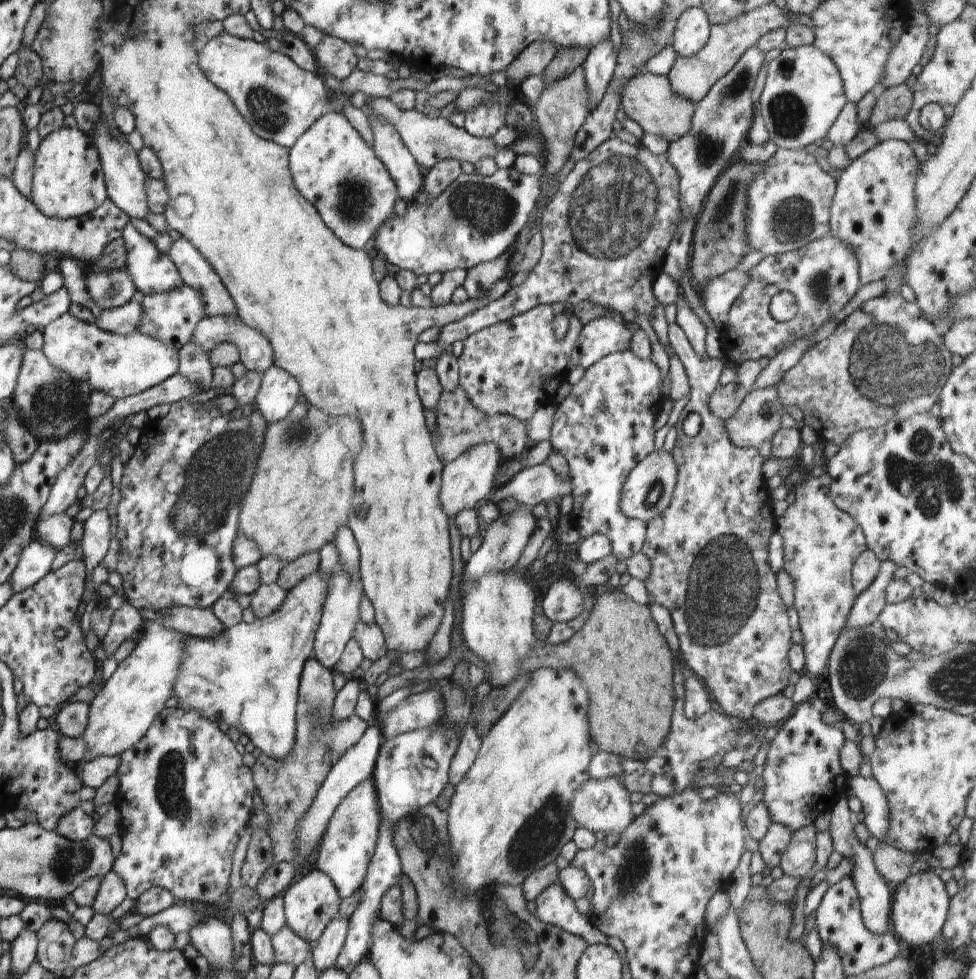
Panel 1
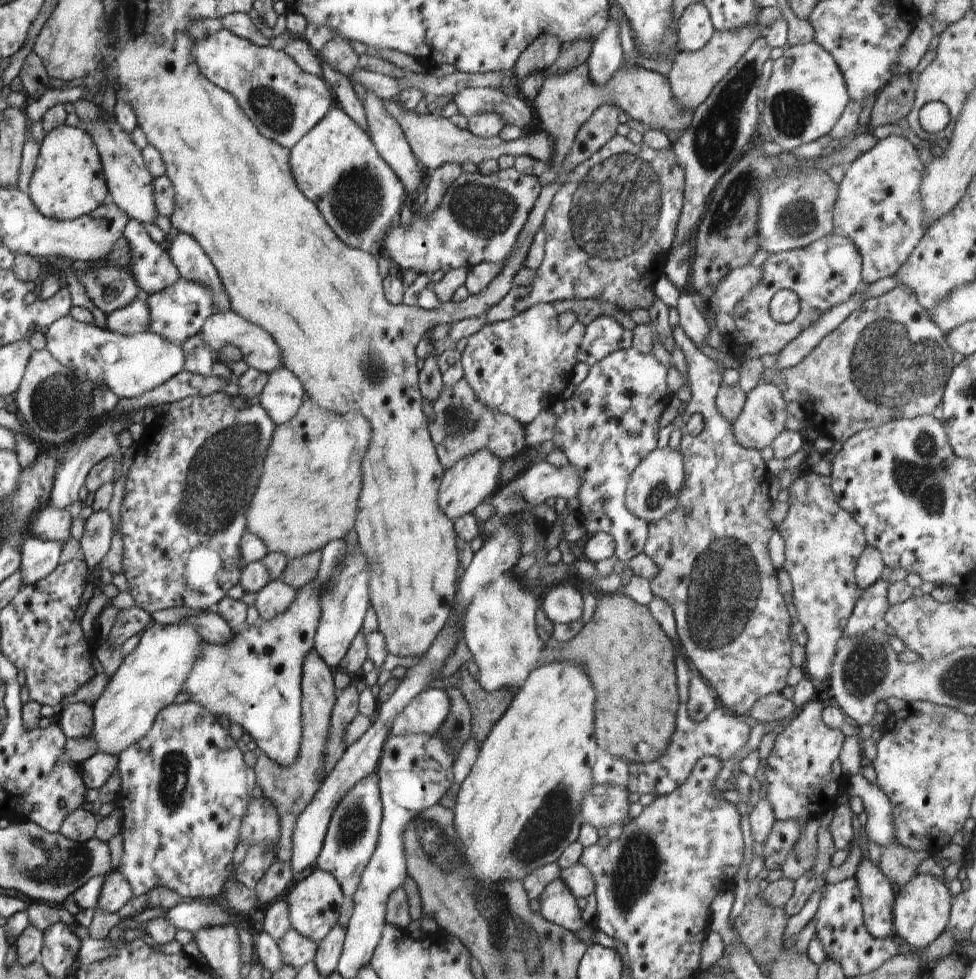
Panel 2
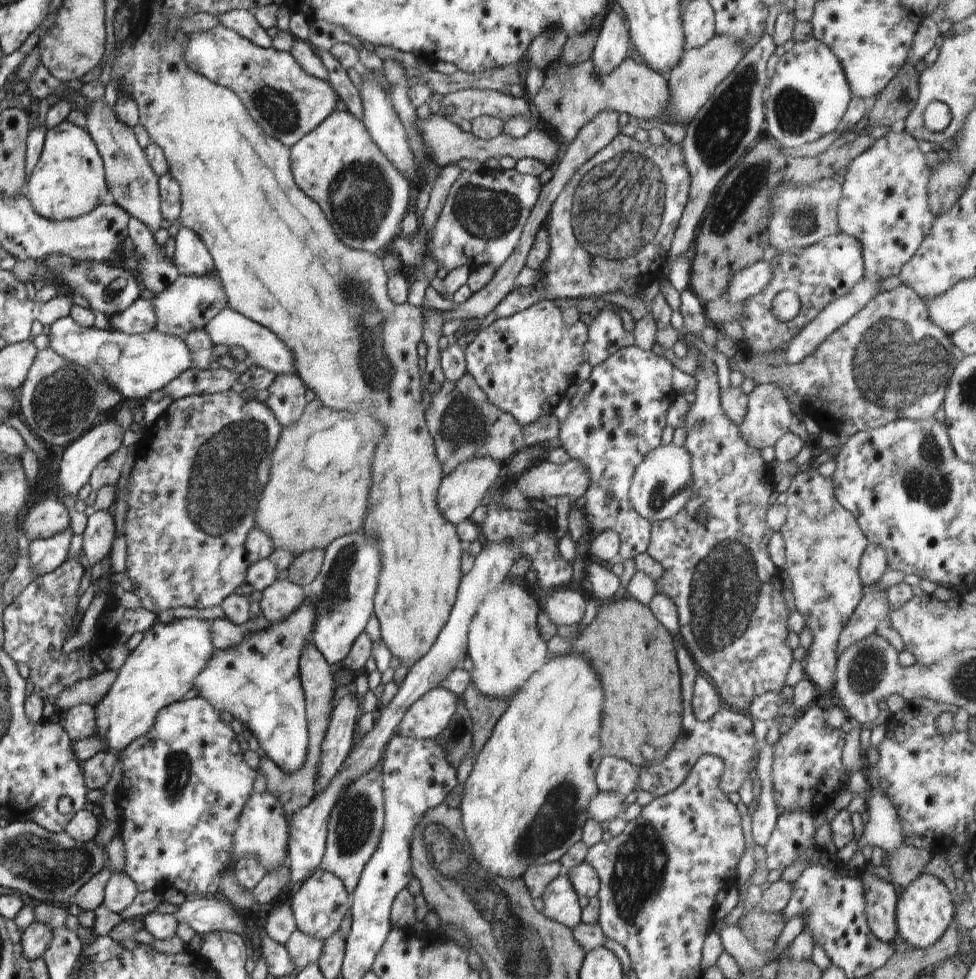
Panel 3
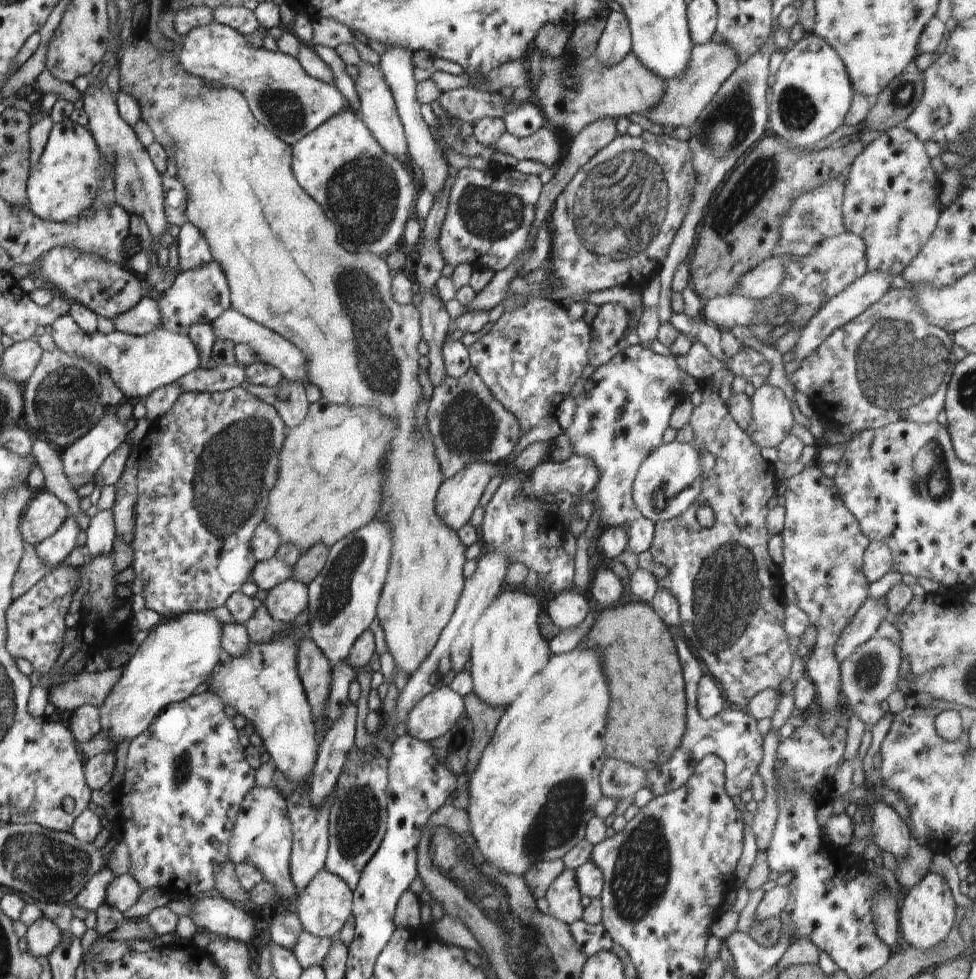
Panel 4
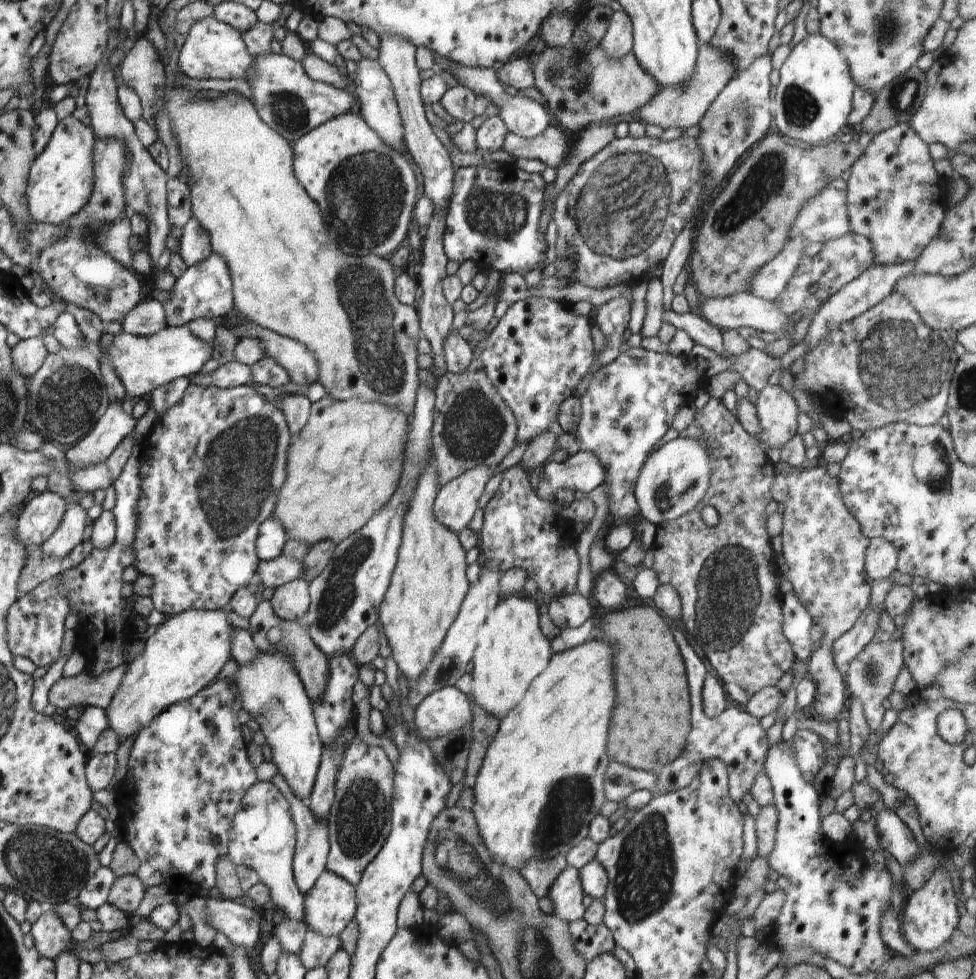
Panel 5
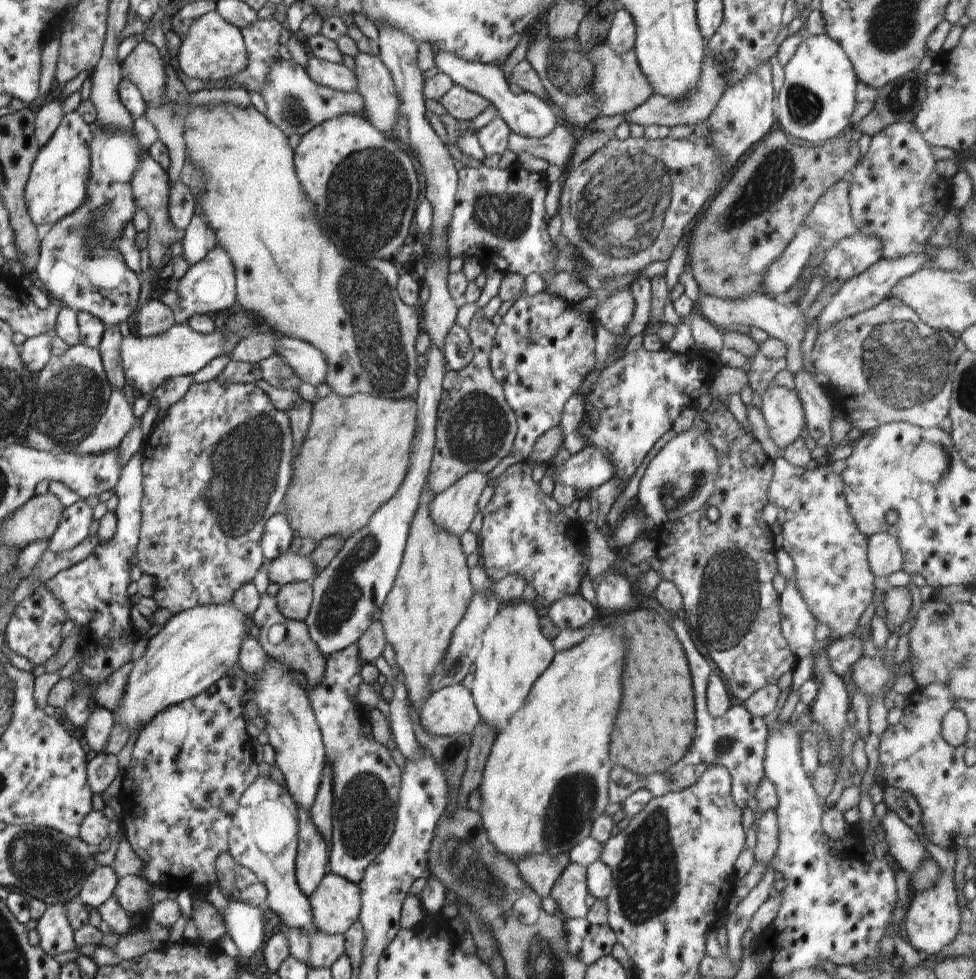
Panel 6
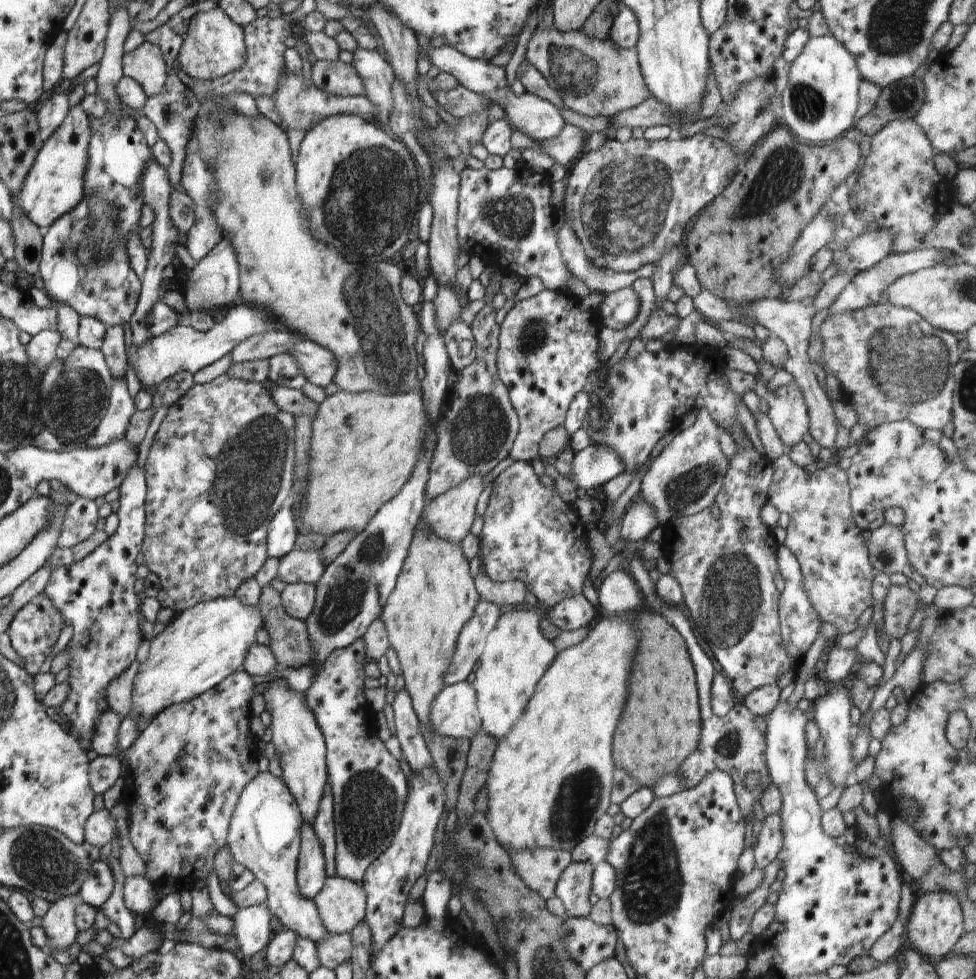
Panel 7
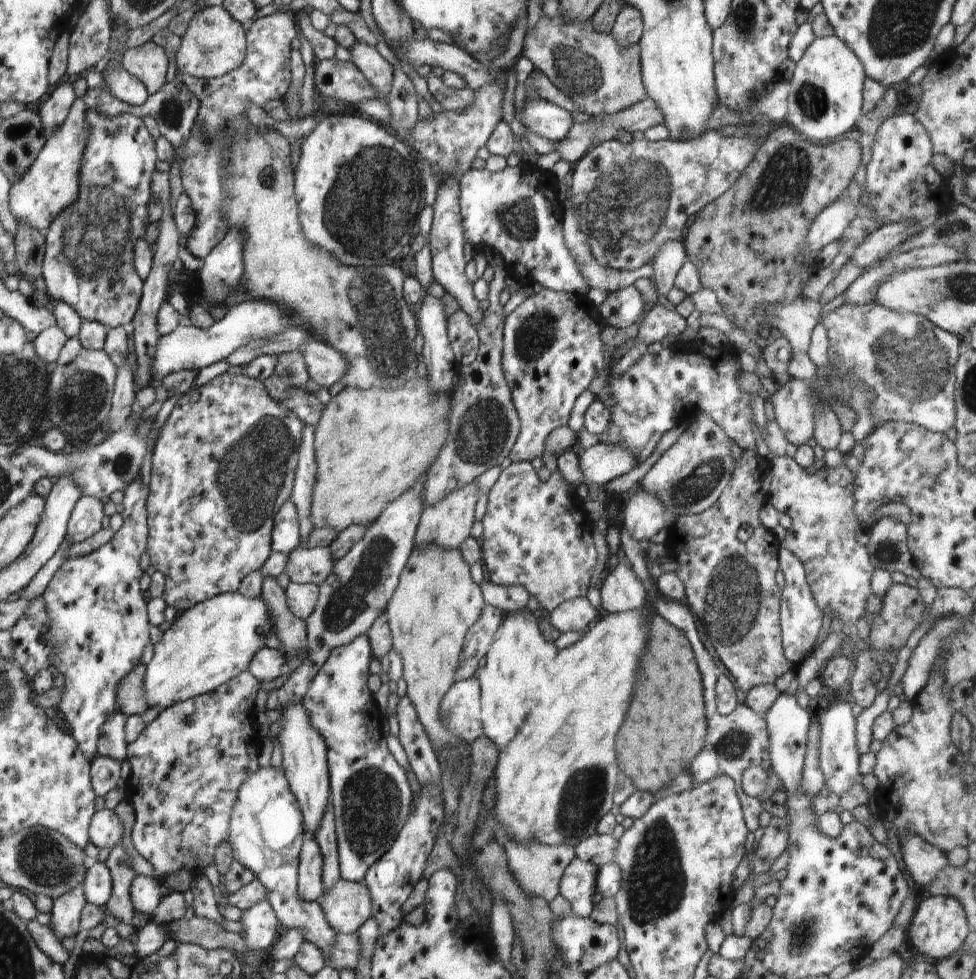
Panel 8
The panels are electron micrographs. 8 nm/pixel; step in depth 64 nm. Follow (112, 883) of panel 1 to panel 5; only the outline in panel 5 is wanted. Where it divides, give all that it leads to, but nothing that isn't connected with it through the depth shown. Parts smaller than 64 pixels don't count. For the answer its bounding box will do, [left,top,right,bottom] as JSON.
[108,875,145,914]

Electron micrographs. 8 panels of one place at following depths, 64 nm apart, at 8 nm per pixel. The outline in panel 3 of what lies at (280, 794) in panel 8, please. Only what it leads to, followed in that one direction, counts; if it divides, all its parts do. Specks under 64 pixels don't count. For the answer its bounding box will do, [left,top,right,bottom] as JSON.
[231,791,289,872]

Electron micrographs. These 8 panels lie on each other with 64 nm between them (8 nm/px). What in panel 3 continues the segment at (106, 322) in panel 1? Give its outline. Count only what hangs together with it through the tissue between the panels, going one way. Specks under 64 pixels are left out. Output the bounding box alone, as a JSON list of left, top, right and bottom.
[109,299,156,335]

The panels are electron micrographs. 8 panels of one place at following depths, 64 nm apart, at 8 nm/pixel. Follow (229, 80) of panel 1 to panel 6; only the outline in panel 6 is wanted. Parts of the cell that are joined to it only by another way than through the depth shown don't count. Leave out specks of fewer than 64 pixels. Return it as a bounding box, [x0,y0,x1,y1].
[178,11,366,137]

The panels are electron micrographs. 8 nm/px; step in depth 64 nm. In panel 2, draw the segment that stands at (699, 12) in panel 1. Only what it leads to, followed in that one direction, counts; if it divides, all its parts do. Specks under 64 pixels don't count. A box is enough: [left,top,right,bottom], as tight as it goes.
[675,1,714,52]

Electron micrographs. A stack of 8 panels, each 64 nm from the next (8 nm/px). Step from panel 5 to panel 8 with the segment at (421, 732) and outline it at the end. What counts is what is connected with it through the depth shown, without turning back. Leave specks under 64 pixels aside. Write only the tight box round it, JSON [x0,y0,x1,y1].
[440,677,483,746]

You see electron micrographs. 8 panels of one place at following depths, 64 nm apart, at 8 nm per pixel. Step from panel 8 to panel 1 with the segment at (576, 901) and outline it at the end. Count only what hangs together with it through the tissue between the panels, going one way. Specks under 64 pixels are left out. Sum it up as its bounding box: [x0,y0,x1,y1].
[534,882,608,945]

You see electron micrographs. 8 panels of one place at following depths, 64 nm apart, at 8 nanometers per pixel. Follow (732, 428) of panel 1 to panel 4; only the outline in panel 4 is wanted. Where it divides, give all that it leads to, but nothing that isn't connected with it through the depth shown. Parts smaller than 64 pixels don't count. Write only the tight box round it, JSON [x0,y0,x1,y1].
[746,382,795,448]

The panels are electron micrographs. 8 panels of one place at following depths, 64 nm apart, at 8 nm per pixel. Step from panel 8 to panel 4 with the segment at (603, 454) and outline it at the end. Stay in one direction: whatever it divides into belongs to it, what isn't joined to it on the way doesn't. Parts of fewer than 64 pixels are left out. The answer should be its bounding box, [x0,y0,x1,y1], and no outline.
[523,455,600,499]

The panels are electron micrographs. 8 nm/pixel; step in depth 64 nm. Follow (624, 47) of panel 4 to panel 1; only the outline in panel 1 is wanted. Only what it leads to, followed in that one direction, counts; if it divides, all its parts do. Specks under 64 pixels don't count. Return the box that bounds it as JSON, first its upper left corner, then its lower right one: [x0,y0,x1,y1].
[584,37,618,110]

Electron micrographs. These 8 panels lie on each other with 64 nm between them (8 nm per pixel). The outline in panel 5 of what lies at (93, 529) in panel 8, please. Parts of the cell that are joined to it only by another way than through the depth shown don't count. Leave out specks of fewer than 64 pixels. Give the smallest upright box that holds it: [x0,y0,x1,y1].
[40,503,90,558]

